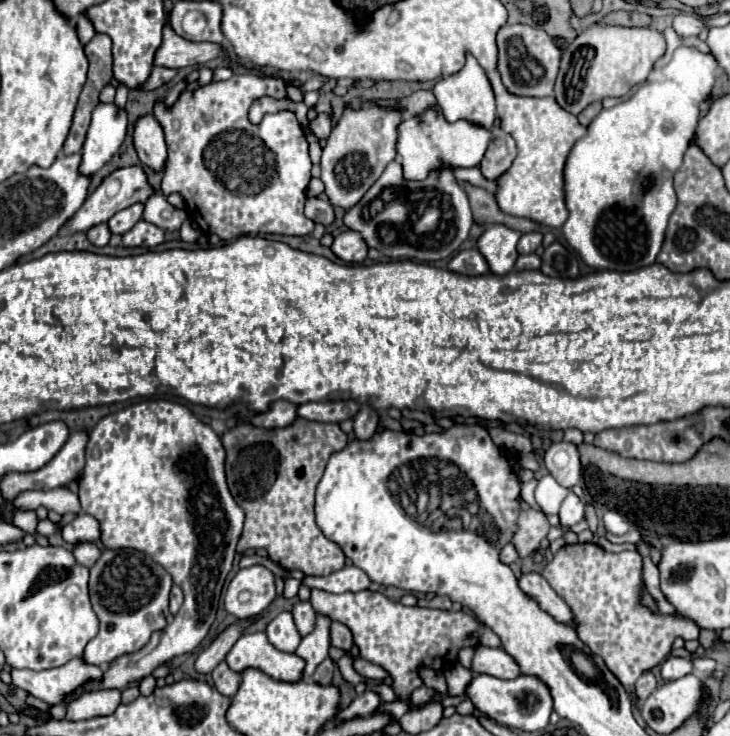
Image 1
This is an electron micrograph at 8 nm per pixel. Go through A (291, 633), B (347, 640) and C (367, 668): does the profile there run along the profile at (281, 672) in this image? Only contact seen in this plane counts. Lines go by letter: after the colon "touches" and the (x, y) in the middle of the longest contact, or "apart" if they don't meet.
A: touches (275, 647)
B: apart
C: apart

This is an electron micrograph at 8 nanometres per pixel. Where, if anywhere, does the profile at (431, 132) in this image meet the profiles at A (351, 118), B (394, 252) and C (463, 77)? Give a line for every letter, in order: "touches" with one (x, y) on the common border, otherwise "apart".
A: touches (398, 137)
B: touches (417, 180)
C: touches (460, 119)

